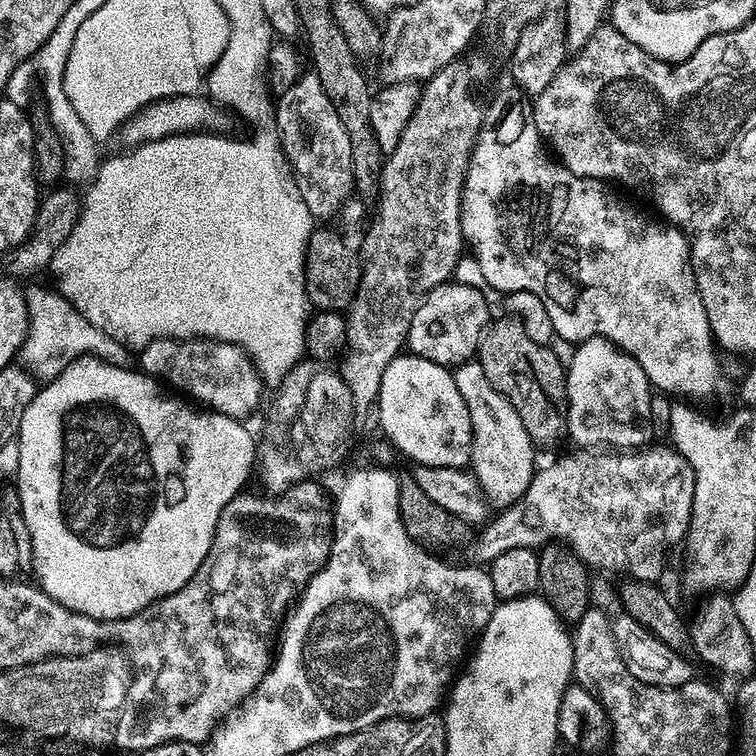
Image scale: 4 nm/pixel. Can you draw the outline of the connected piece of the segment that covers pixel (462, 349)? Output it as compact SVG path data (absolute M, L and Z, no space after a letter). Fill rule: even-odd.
M457 282L439 284L440 292L432 296L432 300L425 297L416 308L414 318L410 322L406 348L411 355L421 356L435 364L455 366L475 357L477 335L470 333L467 327L460 328L460 324L472 324L478 320L485 325L490 319L489 309L476 312L476 300L472 300L472 291L464 292L464 285Z

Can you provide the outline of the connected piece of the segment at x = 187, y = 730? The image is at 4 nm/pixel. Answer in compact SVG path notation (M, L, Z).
M316 482L295 484L277 498L268 499L272 500L260 500L256 496L247 496L247 494L236 496L225 506L220 515L210 550L206 554L202 566L198 566L194 578L190 578L190 582L186 582L186 586L182 586L174 594L163 596L162 599L156 600L142 611L135 612L129 617L132 624L120 624L120 628L124 628L124 636L128 636L128 643L124 648L130 650L135 667L142 670L145 664L158 665L154 685L156 692L160 692L160 696L164 696L164 713L167 713L167 717L162 732L169 741L185 740L186 743L203 745L215 731L217 723L256 689L258 682L270 670L270 648L268 652L267 636L271 634L272 630L274 632L277 629L282 617L289 611L290 605L307 584L308 579L328 560L329 551L332 549L332 513L329 501L328 504L324 501L324 492L316 485Z

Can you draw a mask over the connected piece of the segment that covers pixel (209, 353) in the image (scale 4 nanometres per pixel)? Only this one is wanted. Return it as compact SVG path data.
M165 338L152 340L146 347L139 349L140 364L152 376L189 392L196 400L201 400L201 405L207 406L211 411L221 412L227 416L245 418L260 404L260 395L266 391L266 385L261 379L260 373L253 363L251 356L240 347L239 344L230 344L226 341L190 339L173 340Z

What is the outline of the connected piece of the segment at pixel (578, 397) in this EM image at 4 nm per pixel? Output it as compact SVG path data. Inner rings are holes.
M590 337L579 341L573 350L573 361L566 365L572 375L572 428L567 435L576 432L575 443L584 450L636 450L647 445L648 431L652 428L652 395L654 389L639 362L620 351L608 339Z

